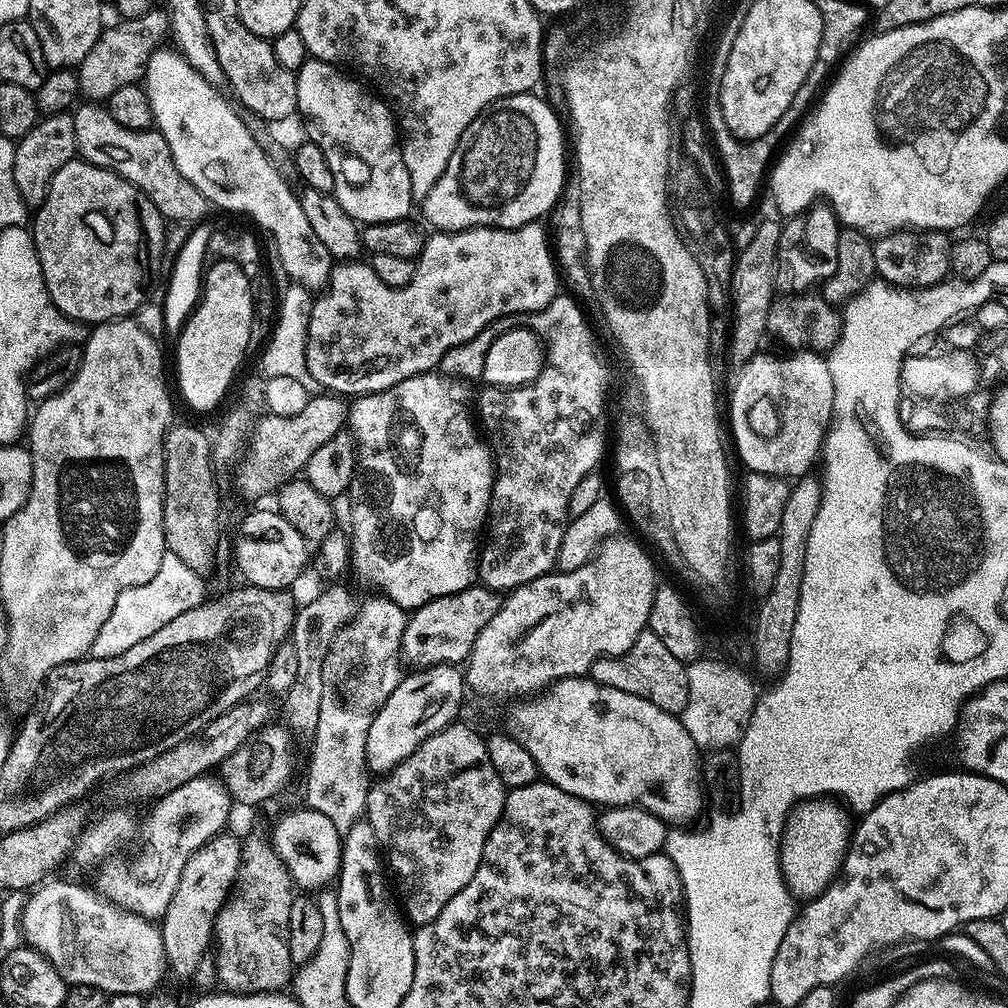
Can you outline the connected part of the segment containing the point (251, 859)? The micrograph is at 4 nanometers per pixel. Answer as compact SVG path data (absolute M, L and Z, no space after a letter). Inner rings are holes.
M252 832L242 840L240 869L228 901L216 915L214 957L221 989L232 994L280 992L289 987L294 965L288 945L290 906L294 899L292 875L267 835Z

